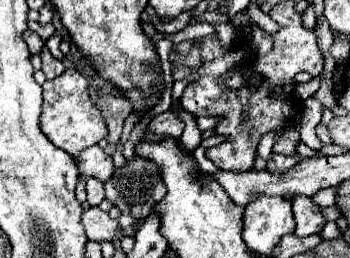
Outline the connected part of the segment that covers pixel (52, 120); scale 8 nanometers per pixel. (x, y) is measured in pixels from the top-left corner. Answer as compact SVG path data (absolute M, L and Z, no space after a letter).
M68 68L64 70L62 76L54 80L46 80L44 88L44 104L42 104L42 116L40 116L40 126L44 128L44 134L48 140L68 152L70 156L78 156L80 150L98 144L102 138L106 138L106 124L102 120L100 110L90 98L88 92L88 82L86 78L74 70Z

